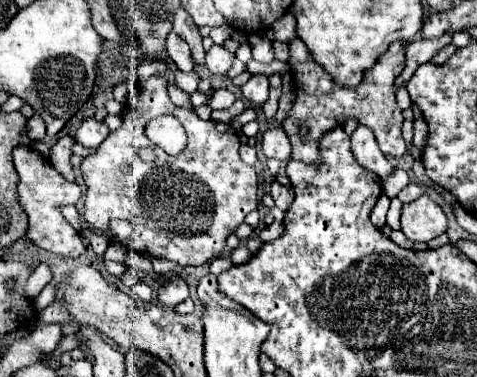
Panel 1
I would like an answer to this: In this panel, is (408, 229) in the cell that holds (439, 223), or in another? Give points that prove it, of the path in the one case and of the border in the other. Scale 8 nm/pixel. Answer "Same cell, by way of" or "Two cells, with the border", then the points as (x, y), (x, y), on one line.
Same cell, by way of (423, 226)

